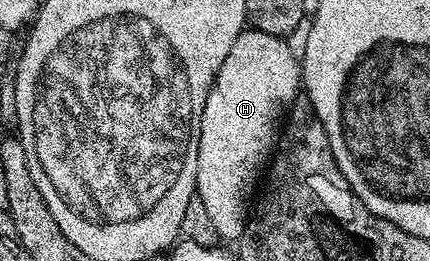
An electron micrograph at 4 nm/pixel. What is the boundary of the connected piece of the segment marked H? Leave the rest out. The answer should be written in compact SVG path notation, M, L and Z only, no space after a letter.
M244 28L237 43L229 47L229 55L225 55L225 63L221 63L221 71L217 71L213 87L207 93L205 111L201 111L201 135L197 147L195 191L205 203L217 235L224 242L235 243L242 237L253 209L255 184L259 176L261 181L276 152L281 122L300 93L301 61L293 55L293 51L289 51L286 40L260 29Z

